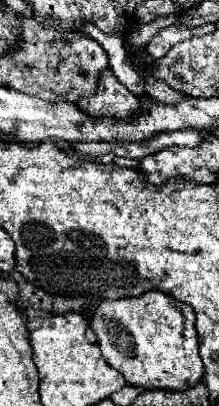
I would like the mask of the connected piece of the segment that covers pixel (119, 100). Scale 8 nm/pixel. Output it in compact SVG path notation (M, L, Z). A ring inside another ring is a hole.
M111 69L101 71L97 91L91 99L81 99L83 107L89 107L91 117L111 119L133 119L139 111L139 99L125 89L125 85L113 75Z

